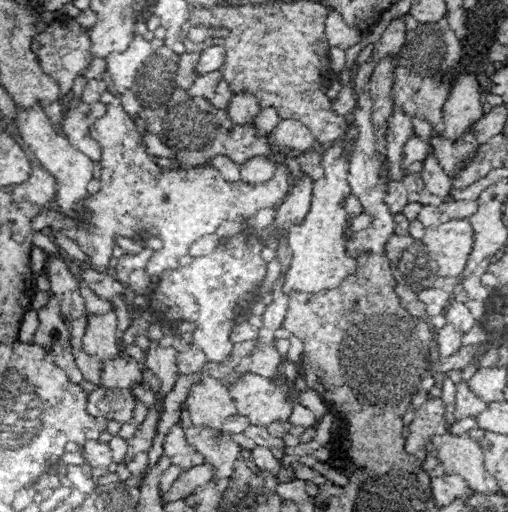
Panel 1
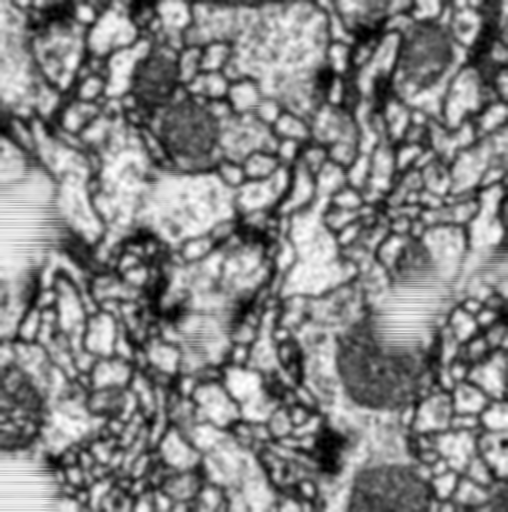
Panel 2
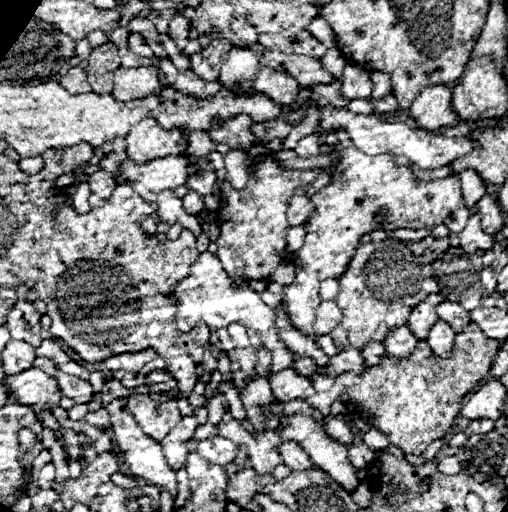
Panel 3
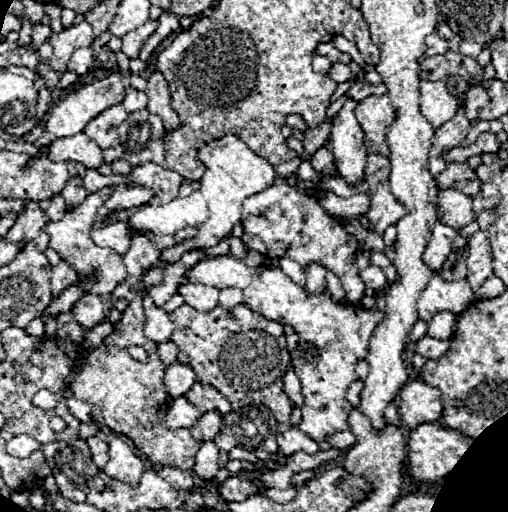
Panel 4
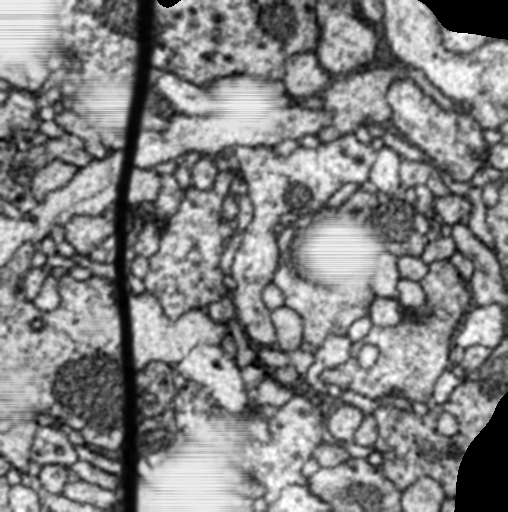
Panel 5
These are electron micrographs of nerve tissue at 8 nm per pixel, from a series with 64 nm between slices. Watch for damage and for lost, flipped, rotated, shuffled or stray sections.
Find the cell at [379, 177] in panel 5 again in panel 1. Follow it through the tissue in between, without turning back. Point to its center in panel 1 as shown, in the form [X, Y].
[122, 66]

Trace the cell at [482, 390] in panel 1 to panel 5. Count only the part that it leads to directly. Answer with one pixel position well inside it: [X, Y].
[101, 499]

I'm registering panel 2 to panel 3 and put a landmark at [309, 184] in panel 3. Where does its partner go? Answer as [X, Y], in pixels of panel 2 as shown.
[164, 251]

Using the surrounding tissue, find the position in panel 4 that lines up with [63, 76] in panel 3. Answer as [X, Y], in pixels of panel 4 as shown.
[443, 30]

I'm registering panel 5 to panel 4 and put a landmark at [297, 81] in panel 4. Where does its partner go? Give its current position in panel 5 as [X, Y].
[74, 313]

